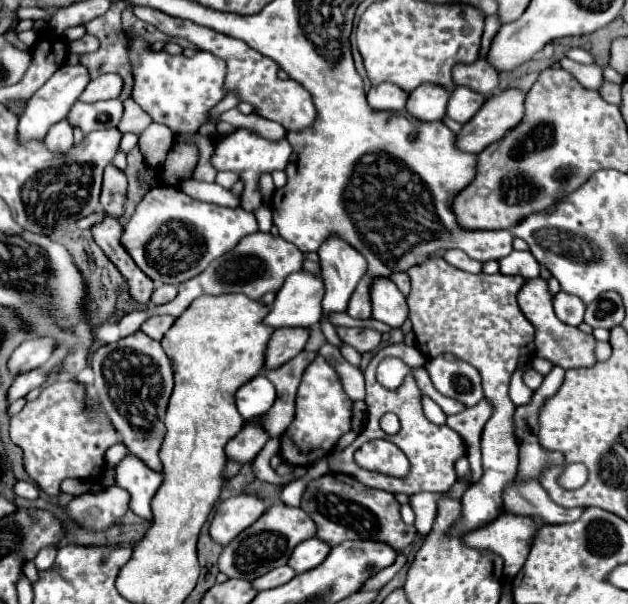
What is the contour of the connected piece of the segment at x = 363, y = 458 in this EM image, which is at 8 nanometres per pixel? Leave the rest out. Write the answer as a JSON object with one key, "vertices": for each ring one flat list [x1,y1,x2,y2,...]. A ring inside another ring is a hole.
{"vertices":[[376,439,376,441,364,443,354,457,356,457,356,463,360,463,364,469,370,469,370,471,382,471,382,473,408,471,406,455,388,439]]}

